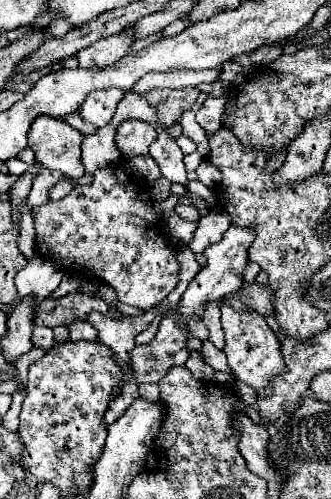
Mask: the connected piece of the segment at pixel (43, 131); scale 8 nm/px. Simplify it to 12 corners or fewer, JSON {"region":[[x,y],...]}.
{"region":[[37,117],[29,147],[47,169],[85,175],[83,135],[63,119]]}

